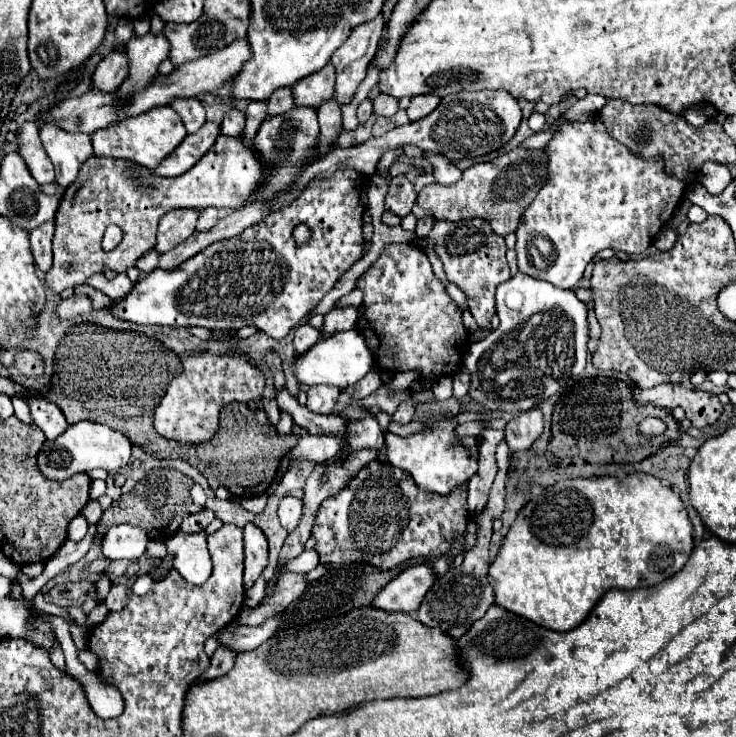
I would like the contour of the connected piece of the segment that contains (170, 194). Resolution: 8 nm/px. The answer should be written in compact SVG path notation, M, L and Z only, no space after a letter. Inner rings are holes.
M219 135L215 145L211 147L211 151L207 151L207 155L203 155L203 159L199 159L199 163L195 163L195 167L191 167L191 171L185 171L183 175L173 177L173 179L157 177L147 167L131 163L131 161L113 159L113 157L91 157L83 163L75 183L69 185L65 189L65 195L61 197L61 205L59 205L59 211L55 217L53 265L45 273L45 283L55 293L61 293L63 289L85 283L91 275L97 275L97 273L99 275L105 275L105 271L125 273L129 267L135 267L137 259L141 259L147 251L151 251L155 247L157 225L159 225L159 219L167 211L179 209L179 207L239 209L239 207L247 205L247 201L251 201L255 197L255 193L261 193L261 187L265 185L269 171L271 171L271 165L259 155L259 151L253 145L247 145L241 135L239 137ZM111 223L119 225L123 229L123 241L113 251L105 251L101 247L101 239L103 239L107 225L111 225Z

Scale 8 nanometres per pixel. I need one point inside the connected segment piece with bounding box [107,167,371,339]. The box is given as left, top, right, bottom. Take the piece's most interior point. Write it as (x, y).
(263, 278)

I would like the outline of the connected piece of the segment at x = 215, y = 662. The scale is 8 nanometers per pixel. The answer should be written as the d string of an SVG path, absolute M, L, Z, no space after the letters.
M219 645L219 647L217 647L217 651L213 653L213 657L211 657L211 667L207 669L207 673L205 673L205 675L201 675L201 677L199 677L199 681L215 679L215 677L221 677L221 675L229 673L229 671L231 671L231 667L233 667L233 663L235 663L235 651L231 651L229 647Z

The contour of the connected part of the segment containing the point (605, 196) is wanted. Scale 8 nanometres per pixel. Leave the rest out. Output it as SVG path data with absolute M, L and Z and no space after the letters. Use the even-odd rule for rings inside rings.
M563 113L555 119L557 131L543 149L547 155L547 179L523 213L515 231L519 251L519 271L545 279L561 289L573 289L587 263L603 249L643 253L653 237L673 217L683 183L665 171L663 157L643 159L619 145L597 117L587 121L565 121ZM537 237L551 241L551 255L541 255L535 247Z

